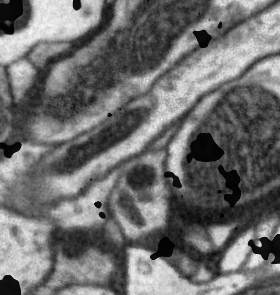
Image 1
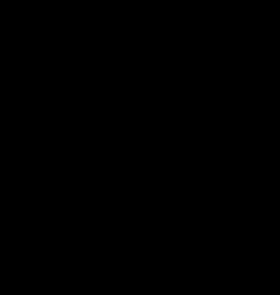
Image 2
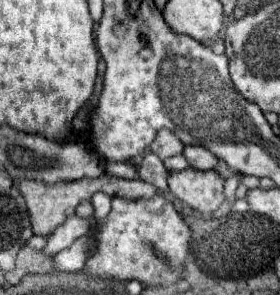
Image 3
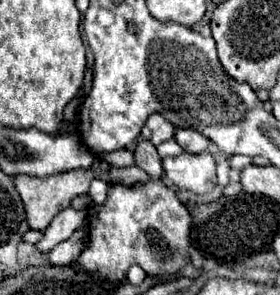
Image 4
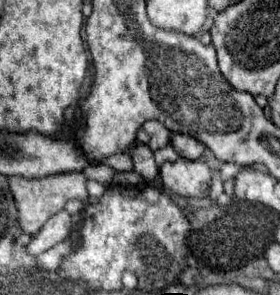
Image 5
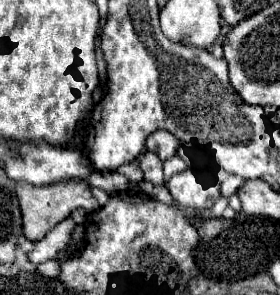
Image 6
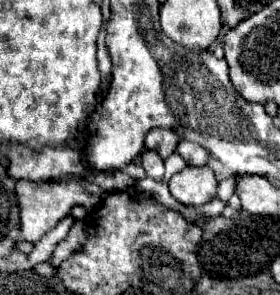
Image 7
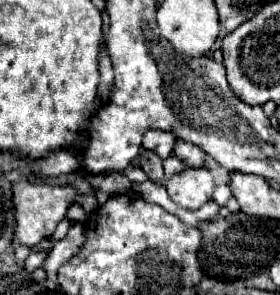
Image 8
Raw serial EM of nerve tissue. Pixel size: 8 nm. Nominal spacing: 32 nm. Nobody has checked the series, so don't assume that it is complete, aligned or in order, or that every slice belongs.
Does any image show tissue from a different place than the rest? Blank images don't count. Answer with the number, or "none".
1

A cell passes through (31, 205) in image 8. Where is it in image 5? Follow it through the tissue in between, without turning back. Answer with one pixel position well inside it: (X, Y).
(38, 200)

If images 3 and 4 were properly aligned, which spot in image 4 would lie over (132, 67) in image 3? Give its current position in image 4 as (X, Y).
(120, 55)

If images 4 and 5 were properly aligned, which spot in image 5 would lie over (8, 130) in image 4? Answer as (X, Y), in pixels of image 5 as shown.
(6, 130)

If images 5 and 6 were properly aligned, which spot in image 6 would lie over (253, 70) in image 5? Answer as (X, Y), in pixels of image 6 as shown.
(265, 83)

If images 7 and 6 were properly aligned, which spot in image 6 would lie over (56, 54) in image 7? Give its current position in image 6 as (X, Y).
(55, 56)

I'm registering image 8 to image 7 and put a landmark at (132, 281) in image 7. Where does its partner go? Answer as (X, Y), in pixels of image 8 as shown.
(131, 283)

